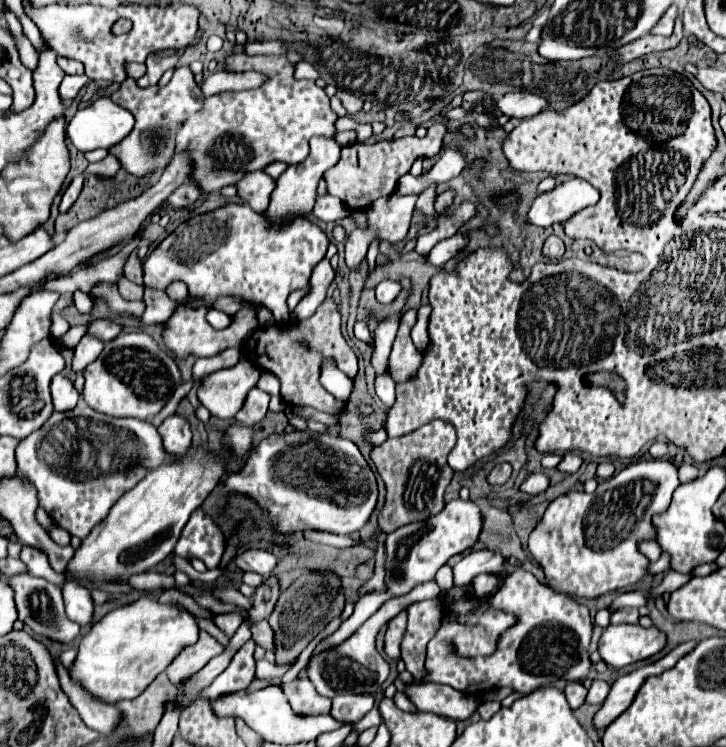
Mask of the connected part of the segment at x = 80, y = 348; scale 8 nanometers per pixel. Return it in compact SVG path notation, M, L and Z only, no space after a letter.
M83 336L81 342L75 348L75 358L73 358L73 372L83 372L87 368L87 364L91 364L99 352L103 350L103 340L99 340L97 336Z

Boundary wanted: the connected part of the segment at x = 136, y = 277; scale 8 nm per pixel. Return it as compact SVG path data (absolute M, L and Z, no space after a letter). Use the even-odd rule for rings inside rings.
M139 247L130 254L123 268L123 274L128 280L137 284L143 284L143 262L136 254L138 249Z

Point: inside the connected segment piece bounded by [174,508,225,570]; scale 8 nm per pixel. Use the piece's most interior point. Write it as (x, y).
(201, 538)

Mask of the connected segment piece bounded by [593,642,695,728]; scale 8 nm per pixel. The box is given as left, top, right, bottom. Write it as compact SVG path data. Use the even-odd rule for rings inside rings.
M685 642L675 646L667 656L663 656L661 660L641 666L625 676L619 676L615 680L615 684L611 686L611 692L605 700L605 704L601 706L601 710L595 714L595 728L607 728L617 716L621 716L633 702L637 690L641 688L641 684L647 680L647 676L659 676L665 670L673 668L677 664L679 658L683 658L687 652L691 652L695 648L695 642Z

